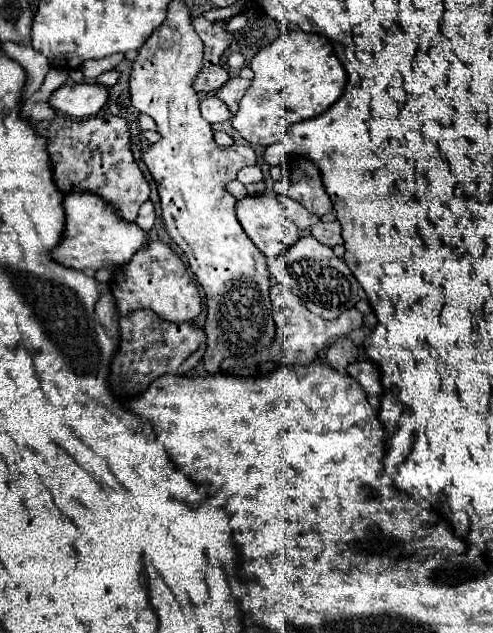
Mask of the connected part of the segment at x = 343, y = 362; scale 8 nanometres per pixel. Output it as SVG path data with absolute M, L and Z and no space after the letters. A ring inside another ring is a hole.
M339 338L327 348L327 362L339 372L345 372L345 366L357 360L359 348L349 338Z

